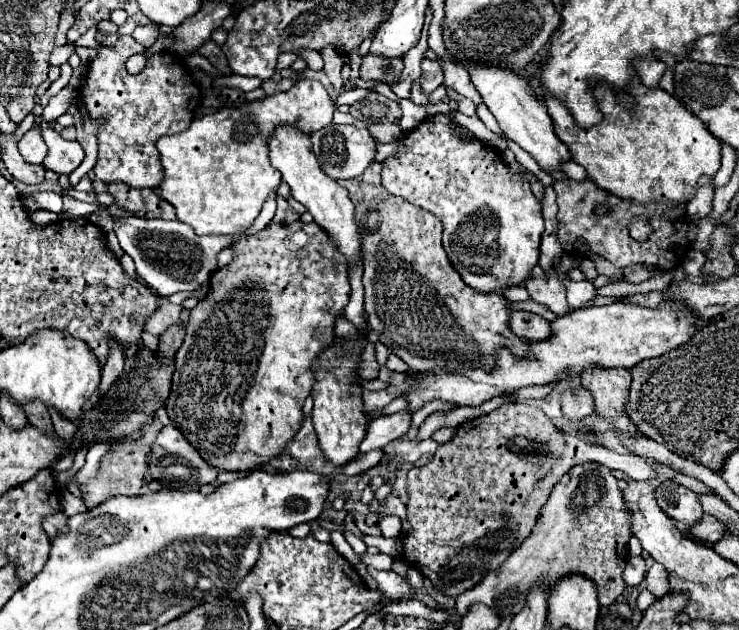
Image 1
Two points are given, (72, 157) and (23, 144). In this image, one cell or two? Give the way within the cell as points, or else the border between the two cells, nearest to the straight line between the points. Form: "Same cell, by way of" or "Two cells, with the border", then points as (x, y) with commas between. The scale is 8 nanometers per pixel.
Two cells, with the border (35, 126), (37, 126), (37, 128), (39, 128), (39, 130), (41, 131), (44, 143), (47, 147), (47, 155), (44, 161), (42, 161), (42, 164)

